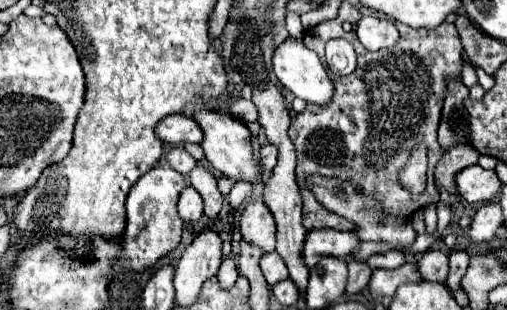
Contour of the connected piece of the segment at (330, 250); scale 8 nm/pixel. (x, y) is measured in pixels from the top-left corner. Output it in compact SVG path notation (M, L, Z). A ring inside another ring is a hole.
M320 228L306 234L304 260L312 268L320 258L350 258L350 252L360 244L354 232L336 232L332 228Z

